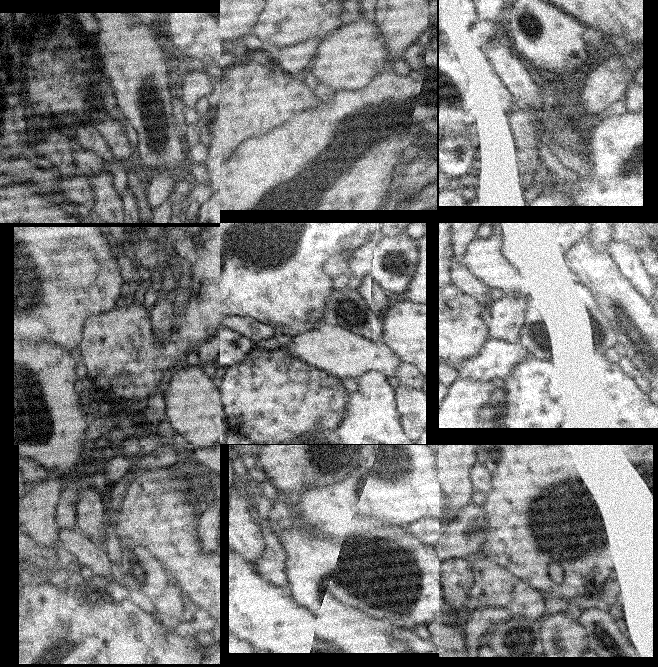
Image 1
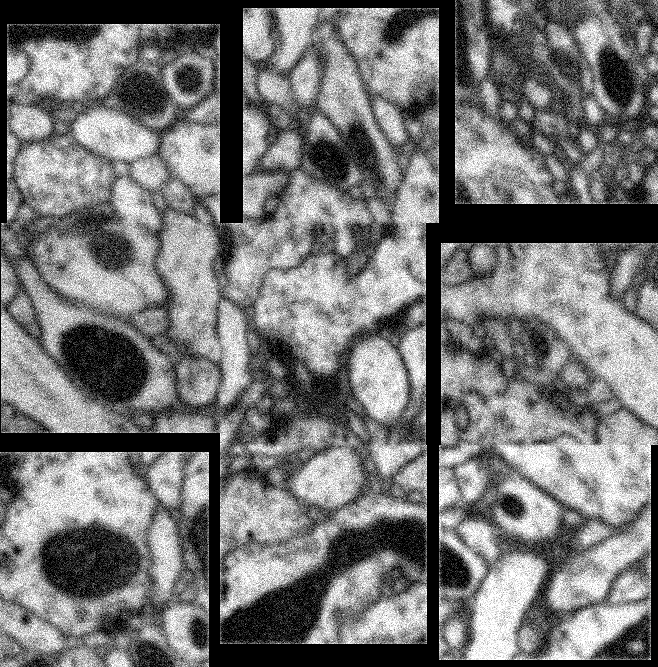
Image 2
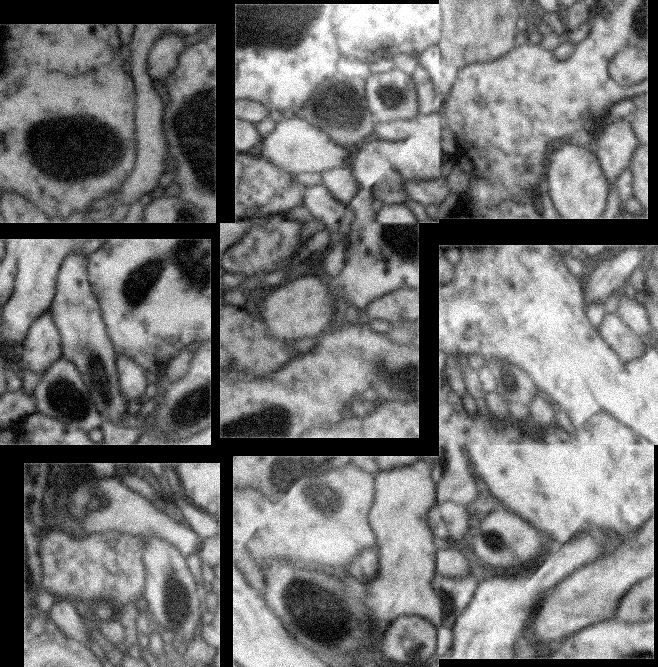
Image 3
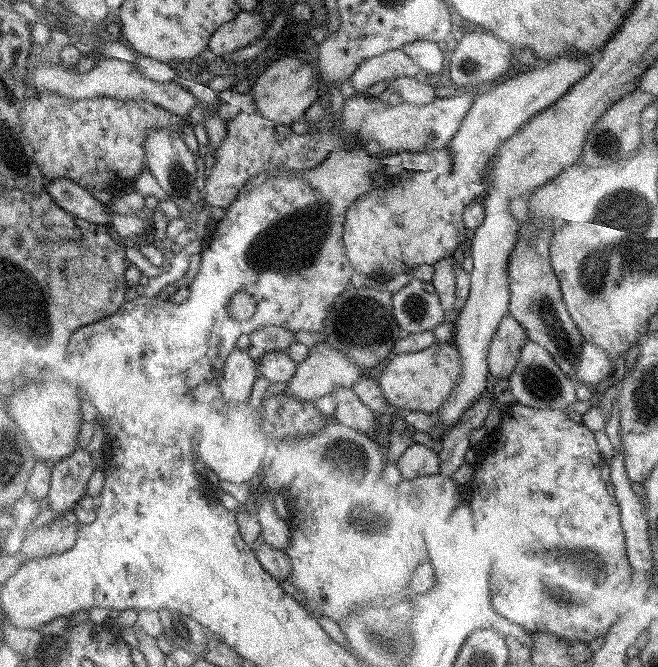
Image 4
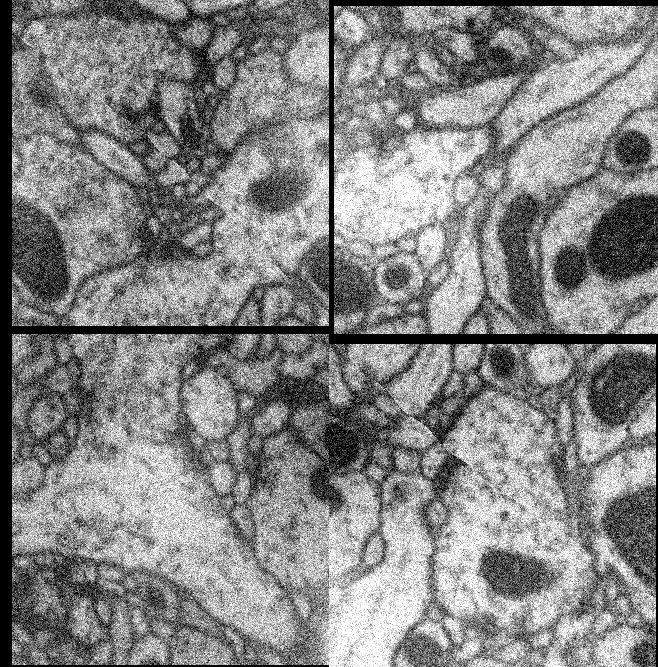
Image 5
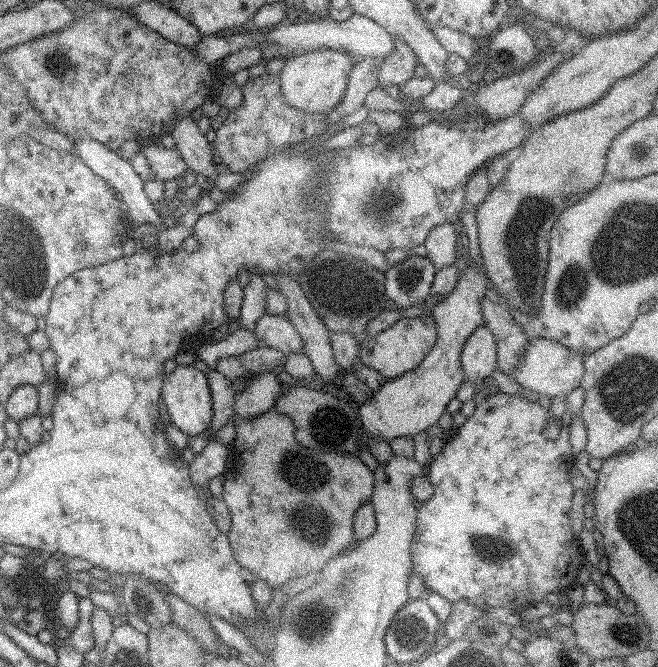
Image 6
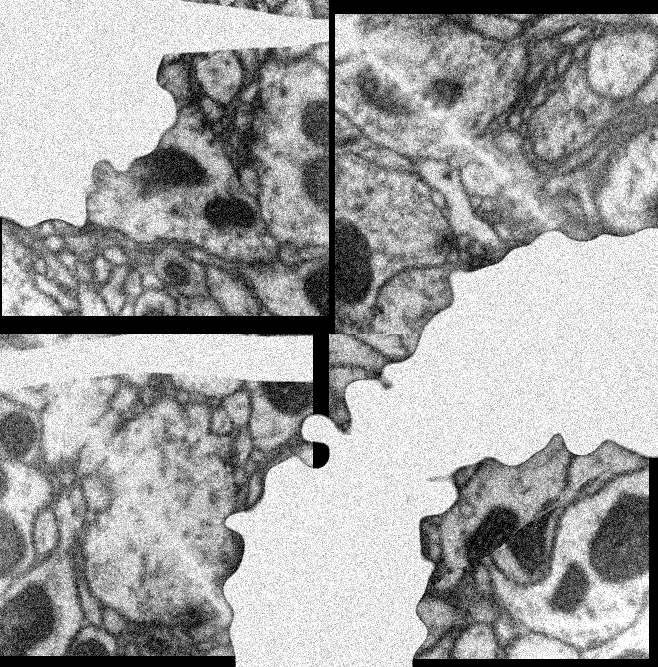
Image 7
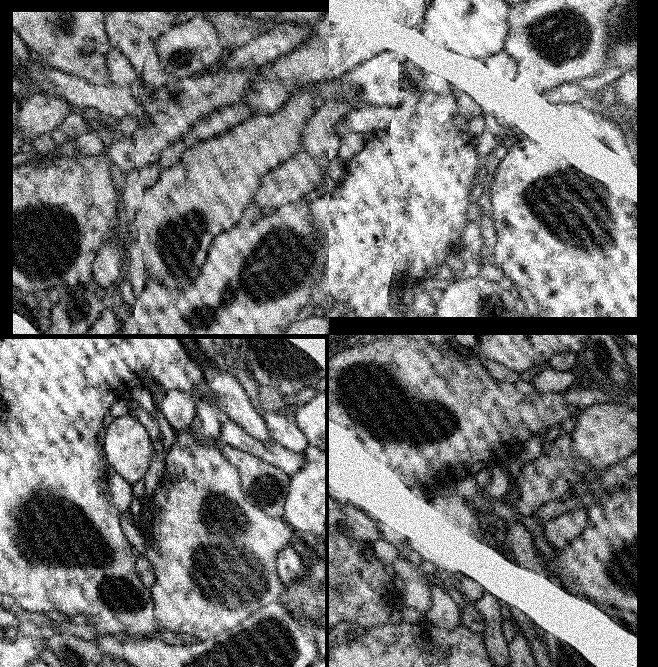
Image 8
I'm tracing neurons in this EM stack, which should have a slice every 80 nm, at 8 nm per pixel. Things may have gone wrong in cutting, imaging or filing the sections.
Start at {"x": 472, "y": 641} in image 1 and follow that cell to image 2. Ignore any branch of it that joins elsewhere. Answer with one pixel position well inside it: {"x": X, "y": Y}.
{"x": 0, "y": 646}

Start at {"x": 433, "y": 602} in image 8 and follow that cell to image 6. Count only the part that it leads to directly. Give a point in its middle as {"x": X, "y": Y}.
{"x": 102, "y": 161}

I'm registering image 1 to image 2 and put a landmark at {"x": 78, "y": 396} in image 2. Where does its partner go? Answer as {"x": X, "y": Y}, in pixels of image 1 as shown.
{"x": 348, "y": 609}

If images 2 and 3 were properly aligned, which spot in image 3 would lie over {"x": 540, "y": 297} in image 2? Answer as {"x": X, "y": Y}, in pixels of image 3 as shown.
{"x": 502, "y": 320}

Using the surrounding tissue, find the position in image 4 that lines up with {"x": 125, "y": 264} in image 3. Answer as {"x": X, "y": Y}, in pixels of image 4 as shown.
{"x": 581, "y": 243}

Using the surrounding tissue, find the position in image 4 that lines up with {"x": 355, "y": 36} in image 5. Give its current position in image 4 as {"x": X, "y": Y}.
{"x": 318, "y": 58}

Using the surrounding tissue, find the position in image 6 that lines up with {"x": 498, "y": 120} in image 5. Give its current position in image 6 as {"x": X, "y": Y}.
{"x": 506, "y": 124}

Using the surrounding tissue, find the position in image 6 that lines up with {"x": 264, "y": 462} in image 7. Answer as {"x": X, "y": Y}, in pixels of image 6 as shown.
{"x": 596, "y": 466}

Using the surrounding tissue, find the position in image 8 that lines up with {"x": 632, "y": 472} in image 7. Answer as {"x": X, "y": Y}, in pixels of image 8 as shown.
{"x": 289, "y": 201}

